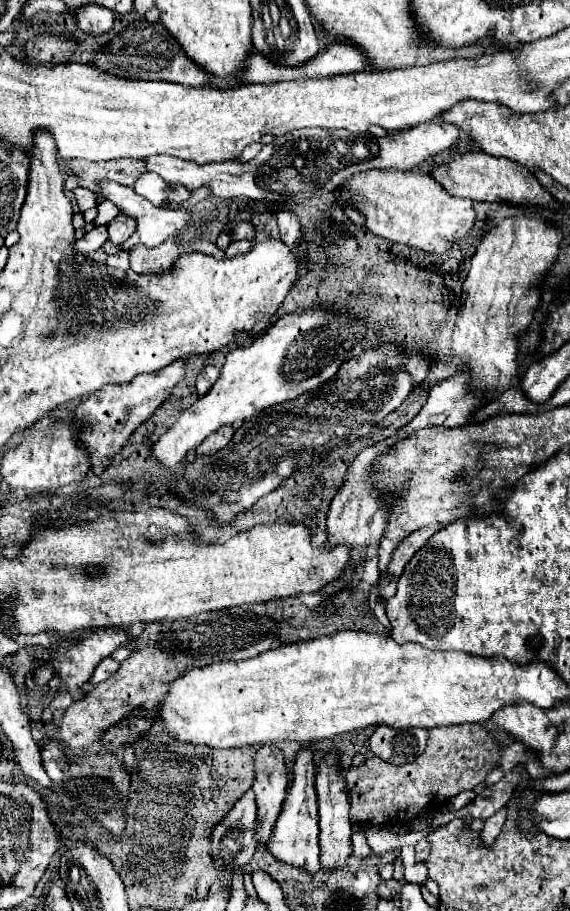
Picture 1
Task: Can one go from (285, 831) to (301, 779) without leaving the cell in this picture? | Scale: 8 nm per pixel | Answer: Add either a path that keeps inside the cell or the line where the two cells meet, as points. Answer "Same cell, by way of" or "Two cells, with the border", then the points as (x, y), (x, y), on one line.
Same cell, by way of (296, 805)

